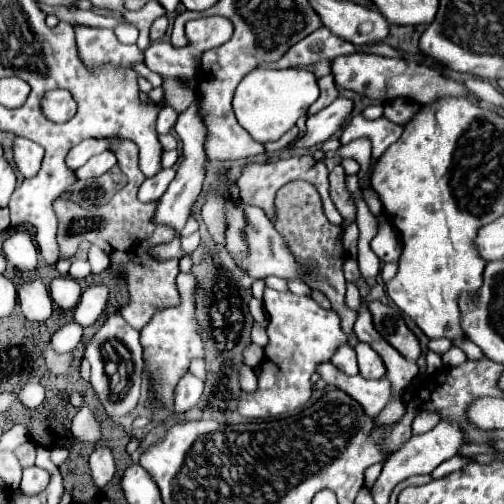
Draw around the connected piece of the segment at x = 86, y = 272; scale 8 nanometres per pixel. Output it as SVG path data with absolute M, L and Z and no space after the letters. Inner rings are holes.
M78 261L73 262L71 264L69 275L72 278L85 278L86 276L89 276L91 273L91 268L88 262Z

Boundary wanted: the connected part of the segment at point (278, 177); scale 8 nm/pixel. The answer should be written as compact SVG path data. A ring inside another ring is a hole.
M293 156L293 158L285 158L285 160L277 160L277 162L263 162L263 164L257 164L257 162L249 162L241 168L241 176L239 176L239 194L243 198L243 202L247 204L253 204L253 206L259 206L265 210L265 214L271 218L273 214L273 198L275 198L275 192L293 182L293 180L305 180L305 182L311 182L317 190L319 190L319 196L323 203L323 210L328 220L335 225L341 225L343 218L341 214L337 212L331 198L329 198L329 180L327 180L327 166L319 160L315 160L313 156Z

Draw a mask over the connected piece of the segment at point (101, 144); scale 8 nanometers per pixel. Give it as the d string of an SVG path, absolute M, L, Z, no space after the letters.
M103 138L103 140L83 140L81 144L77 144L71 152L69 152L69 156L67 156L67 164L71 166L71 168L79 168L79 166L83 166L93 154L99 154L99 152L103 152L103 150L109 150L109 146L115 142L115 140L119 140L119 138Z

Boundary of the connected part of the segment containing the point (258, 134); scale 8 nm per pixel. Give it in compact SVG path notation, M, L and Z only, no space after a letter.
M255 68L239 82L233 98L233 110L237 114L237 122L251 134L251 138L265 144L279 140L285 132L289 132L297 124L297 120L307 114L317 96L317 78L313 78L313 72L305 68Z

